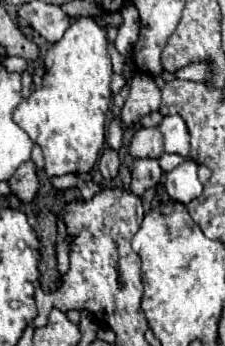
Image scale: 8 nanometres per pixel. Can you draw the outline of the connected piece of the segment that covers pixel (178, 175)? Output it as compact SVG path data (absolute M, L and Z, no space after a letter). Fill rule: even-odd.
M187 158L183 164L167 172L165 190L173 200L183 204L189 204L193 198L197 198L203 192L203 184L197 178L197 162Z

